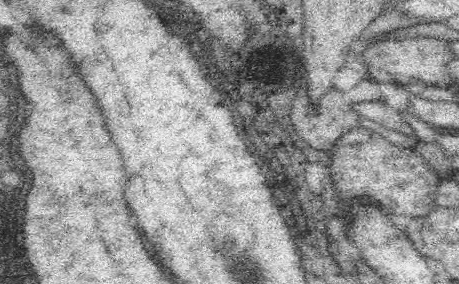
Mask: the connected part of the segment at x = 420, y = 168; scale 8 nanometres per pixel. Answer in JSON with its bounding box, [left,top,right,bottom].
[328,127,443,226]

